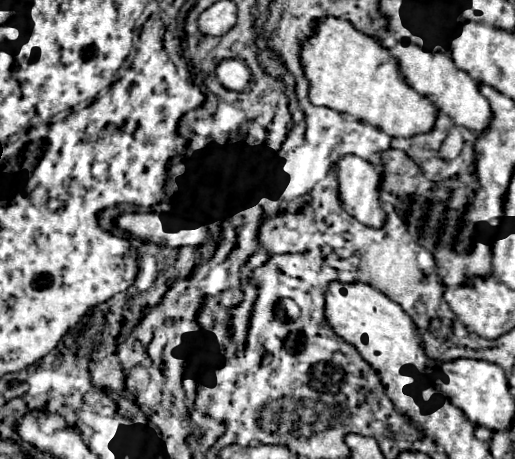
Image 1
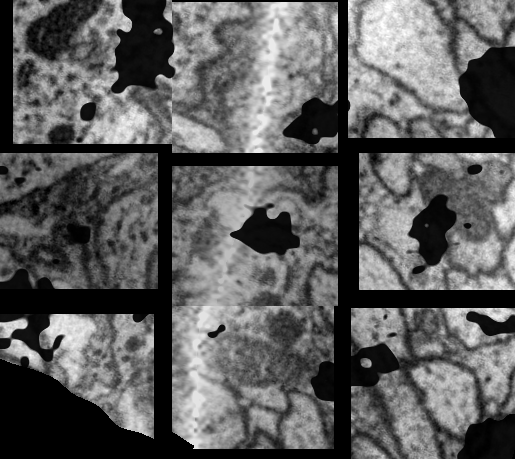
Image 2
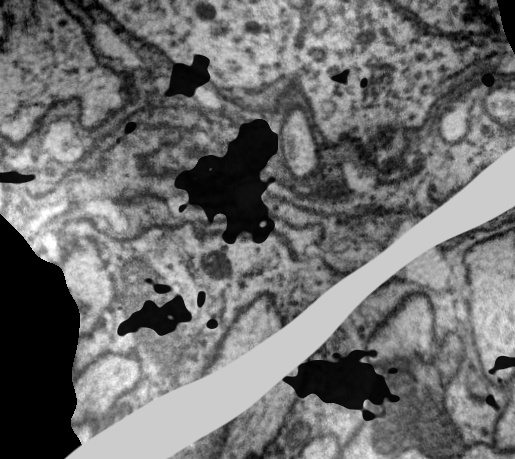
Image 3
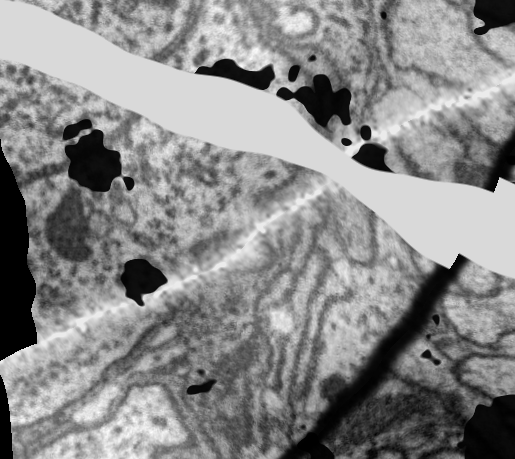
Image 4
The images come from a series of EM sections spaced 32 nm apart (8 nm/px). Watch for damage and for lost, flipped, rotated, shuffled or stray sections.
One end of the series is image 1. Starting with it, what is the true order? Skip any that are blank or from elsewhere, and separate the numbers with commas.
1, 2, 3, 4

